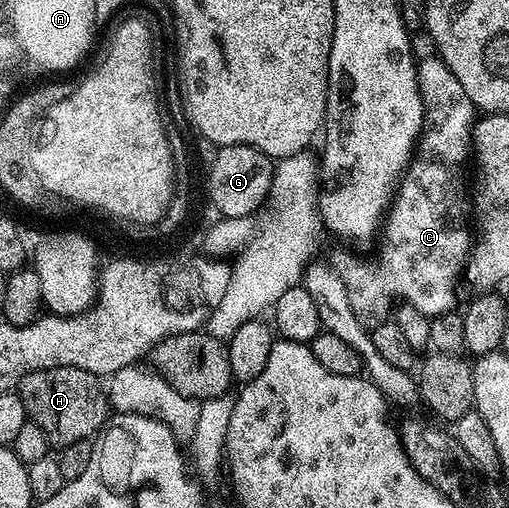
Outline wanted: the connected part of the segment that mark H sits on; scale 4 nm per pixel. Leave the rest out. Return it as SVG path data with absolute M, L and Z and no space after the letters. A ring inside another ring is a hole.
M53 367L26 373L17 386L28 418L45 431L52 446L62 447L94 438L109 416L109 402L96 374L77 367Z

